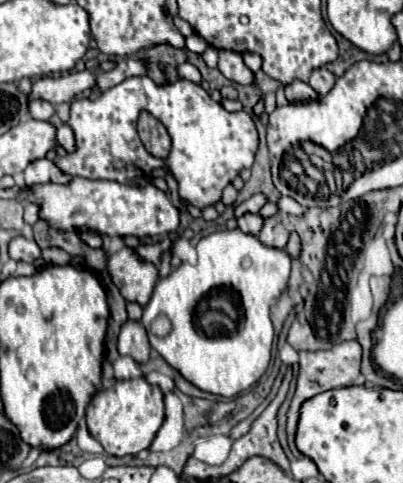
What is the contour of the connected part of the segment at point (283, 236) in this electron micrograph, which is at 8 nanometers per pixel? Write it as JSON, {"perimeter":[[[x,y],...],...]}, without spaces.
{"perimeter":[[[276,212],[274,216],[264,220],[264,226],[260,230],[260,240],[264,240],[264,244],[272,244],[274,248],[286,248],[288,242],[288,228],[282,224],[282,216],[280,212]]]}

